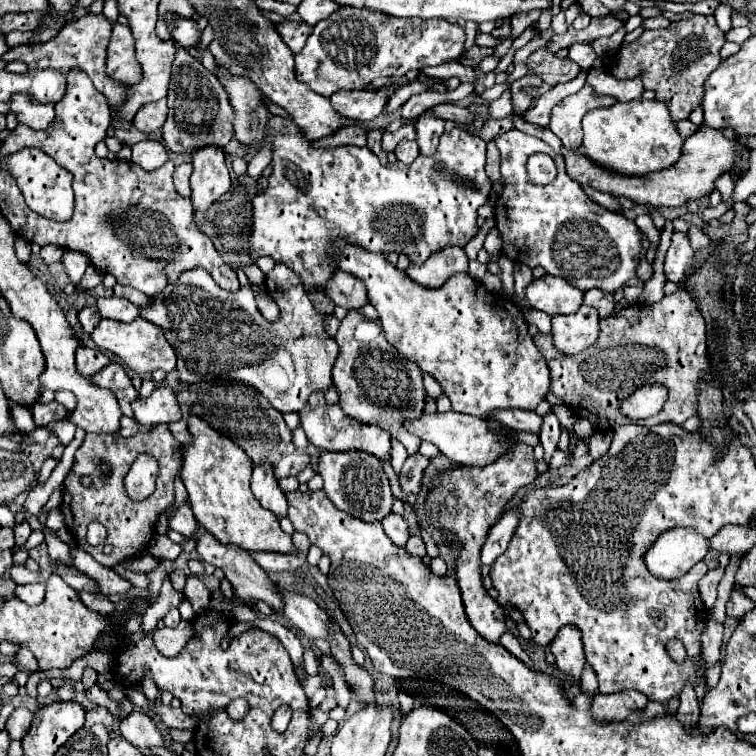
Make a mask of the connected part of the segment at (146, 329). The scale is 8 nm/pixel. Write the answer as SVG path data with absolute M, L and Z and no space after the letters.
M137 317L135 321L131 323L121 323L121 321L111 321L111 319L101 319L99 325L95 327L95 331L91 333L91 339L93 343L99 347L99 349L107 349L111 351L113 355L117 355L129 369L133 369L135 373L139 375L145 375L145 373L153 373L155 369L163 369L163 371L173 371L175 369L175 351L173 347L167 343L167 339L163 337L163 331Z

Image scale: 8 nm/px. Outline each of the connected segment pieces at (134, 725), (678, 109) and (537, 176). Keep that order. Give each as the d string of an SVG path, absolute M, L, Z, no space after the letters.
M131 713L121 721L121 735L135 747L163 747L165 739L159 733L157 725L145 713Z
M693 15L691 19L673 21L667 29L645 31L633 43L627 43L609 73L617 79L641 77L645 89L657 93L657 101L667 103L671 119L677 123L689 119L691 111L703 101L703 83L711 71L717 69L721 57L719 49L725 43L725 33L717 27L713 15Z
M533 155L533 157L529 157L527 171L529 171L529 179L533 183L537 183L537 185L551 183L557 177L555 163L547 155Z

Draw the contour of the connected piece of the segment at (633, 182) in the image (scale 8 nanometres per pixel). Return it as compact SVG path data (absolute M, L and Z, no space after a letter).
M701 125L691 137L685 139L683 153L679 161L663 171L657 173L647 173L645 177L625 177L621 173L605 173L605 169L597 169L589 157L585 157L581 151L573 153L573 149L561 149L561 155L565 157L567 163L567 175L577 181L579 185L591 185L597 191L615 195L615 197L625 197L633 203L643 203L651 207L679 207L685 201L695 201L705 195L709 195L715 187L715 179L725 173L733 171L735 161L737 161L737 151L743 149L735 141L735 133L731 129L711 129L707 125Z

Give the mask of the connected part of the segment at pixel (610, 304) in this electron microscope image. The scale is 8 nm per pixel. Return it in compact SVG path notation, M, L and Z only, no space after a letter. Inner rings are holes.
M589 289L585 293L585 305L595 307L601 317L609 317L609 315L613 315L613 311L617 307L617 301L615 301L613 293L605 293L601 289Z

